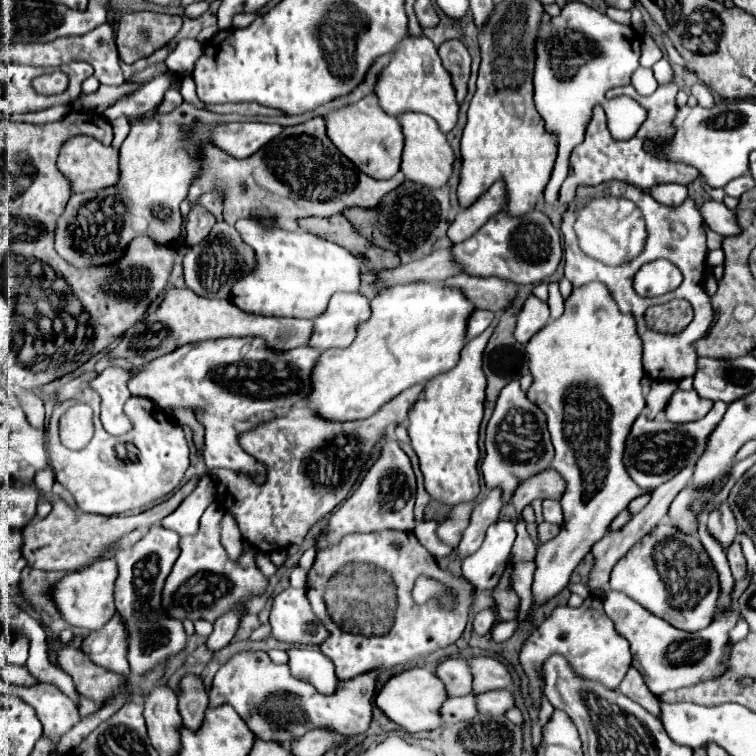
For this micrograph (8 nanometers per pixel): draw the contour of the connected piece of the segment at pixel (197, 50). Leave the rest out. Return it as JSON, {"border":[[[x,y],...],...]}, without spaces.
{"border":[[[180,40],[176,50],[172,50],[170,56],[166,58],[166,68],[170,74],[182,80],[192,74],[194,62],[198,60],[200,54],[202,54],[202,44],[198,40]]]}

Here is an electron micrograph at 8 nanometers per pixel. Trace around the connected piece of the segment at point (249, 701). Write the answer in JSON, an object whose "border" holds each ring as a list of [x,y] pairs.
{"border":[[[240,652],[226,662],[214,676],[210,706],[230,704],[248,728],[262,740],[288,742],[314,728],[332,728],[344,736],[360,734],[368,730],[372,716],[376,674],[362,674],[346,682],[338,682],[332,696],[324,696],[290,674],[286,664],[272,664],[266,652]]]}

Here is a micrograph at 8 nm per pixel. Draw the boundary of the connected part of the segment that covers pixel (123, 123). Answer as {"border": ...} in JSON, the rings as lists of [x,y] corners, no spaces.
{"border":[[[122,116],[122,118],[118,118],[118,120],[112,122],[112,128],[114,128],[114,142],[112,142],[112,146],[114,146],[114,148],[120,148],[122,140],[128,136],[130,122],[128,122],[128,118]]]}

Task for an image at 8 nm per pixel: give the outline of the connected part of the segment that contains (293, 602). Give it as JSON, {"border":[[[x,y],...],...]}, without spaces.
{"border":[[[286,588],[274,598],[270,628],[276,640],[288,644],[320,644],[326,638],[324,626],[310,610],[304,588]]]}

